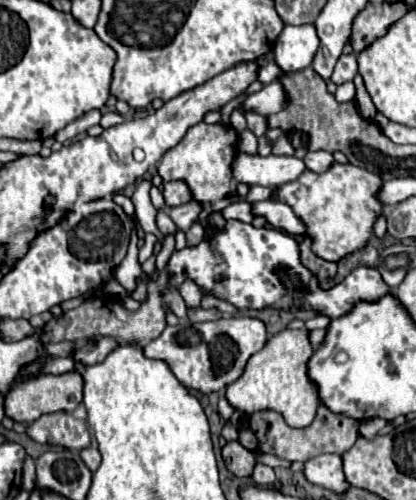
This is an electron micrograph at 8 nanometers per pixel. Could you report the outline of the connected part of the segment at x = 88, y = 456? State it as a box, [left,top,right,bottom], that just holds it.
[80,445,100,471]

